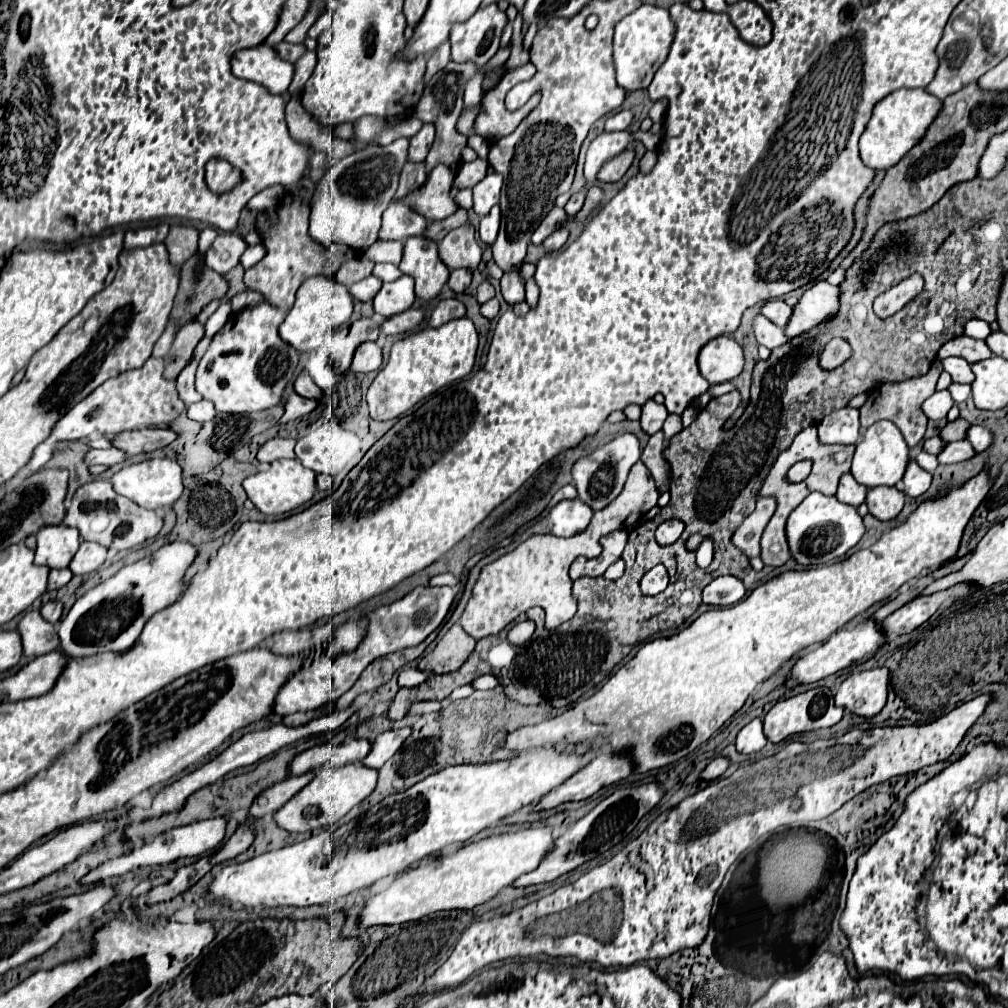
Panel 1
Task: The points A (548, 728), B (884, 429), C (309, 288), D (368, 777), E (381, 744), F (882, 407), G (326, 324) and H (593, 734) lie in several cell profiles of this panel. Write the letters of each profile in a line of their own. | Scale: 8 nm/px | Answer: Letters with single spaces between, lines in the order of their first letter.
A H
B
C G
D
E
F

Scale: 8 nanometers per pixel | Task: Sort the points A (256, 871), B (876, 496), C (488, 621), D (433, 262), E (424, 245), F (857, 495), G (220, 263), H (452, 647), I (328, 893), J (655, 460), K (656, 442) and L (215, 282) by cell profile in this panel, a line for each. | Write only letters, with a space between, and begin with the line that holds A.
A I
B
C
D E
F
G
H
J K
L

